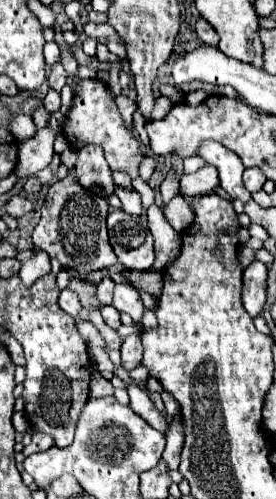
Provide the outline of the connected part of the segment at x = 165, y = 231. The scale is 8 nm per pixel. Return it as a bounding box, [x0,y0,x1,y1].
[147,206,181,272]

